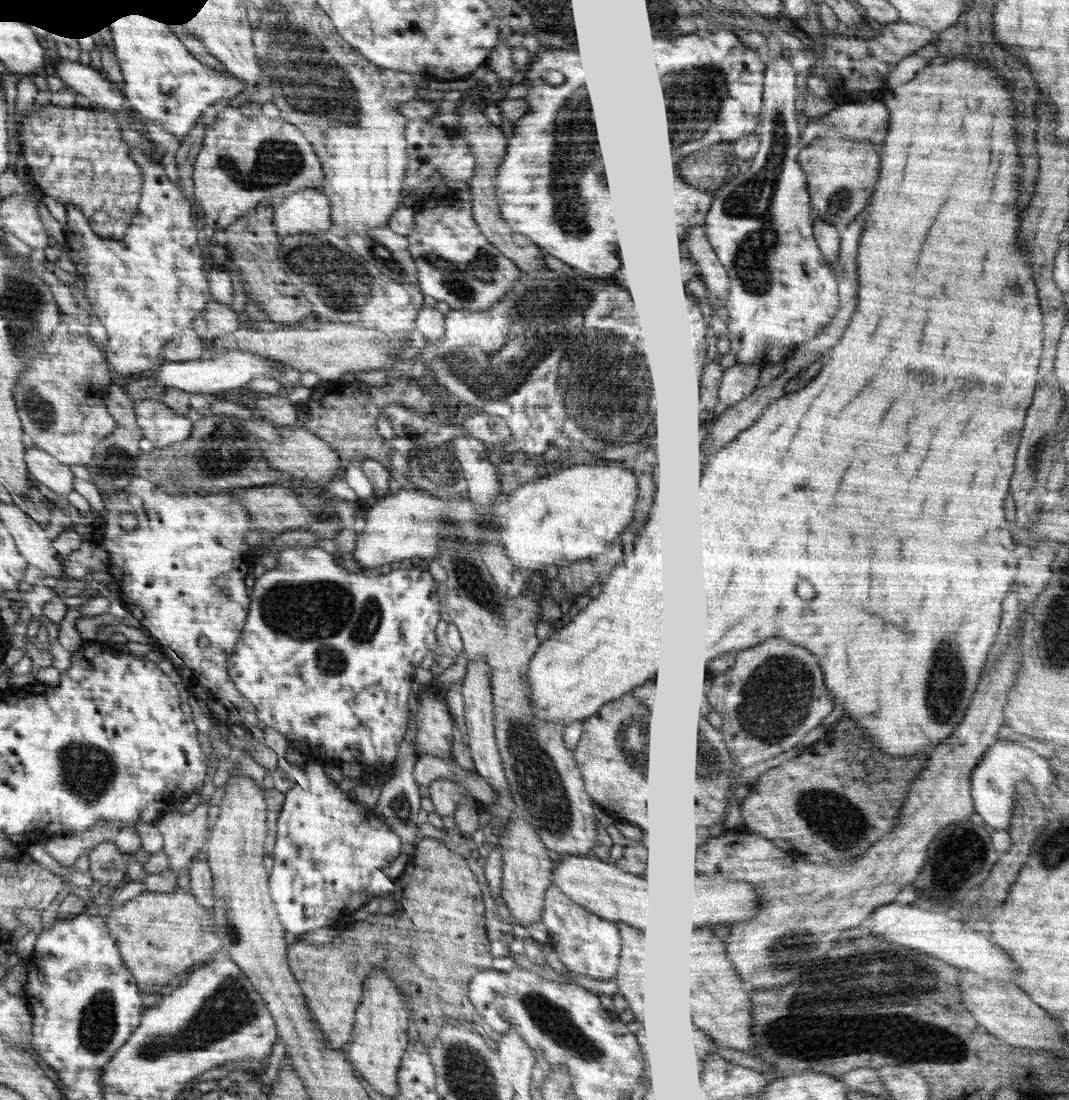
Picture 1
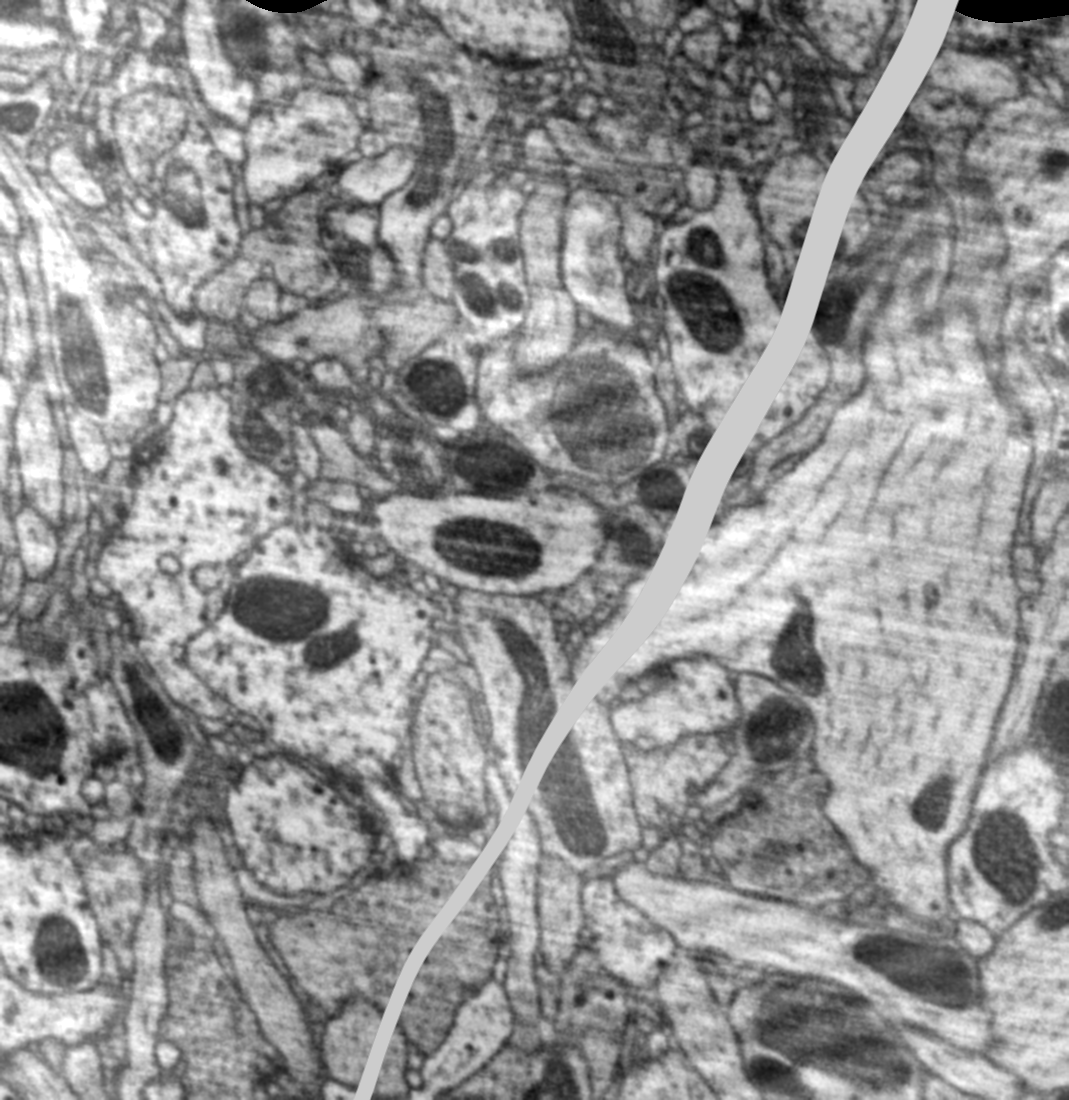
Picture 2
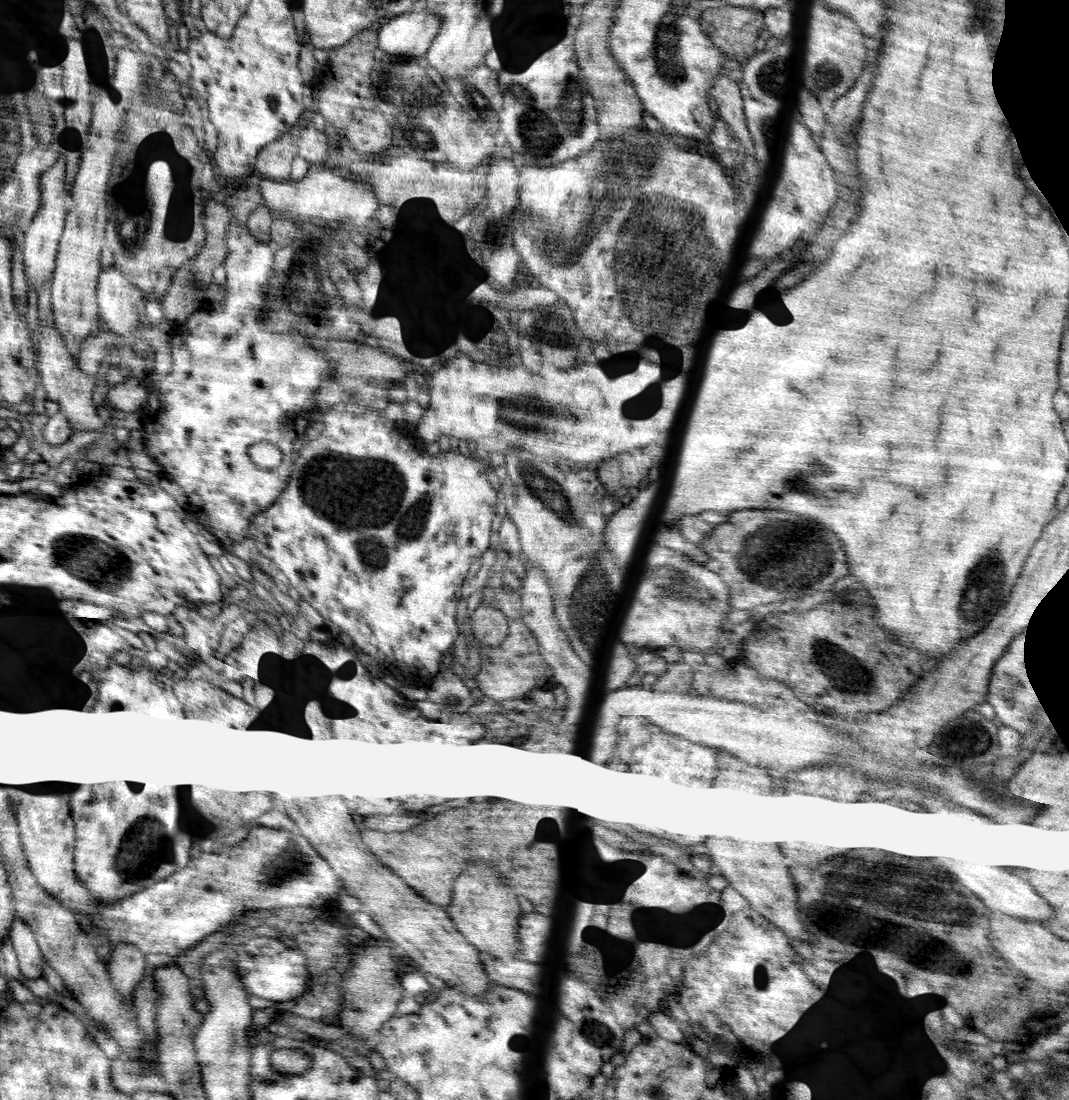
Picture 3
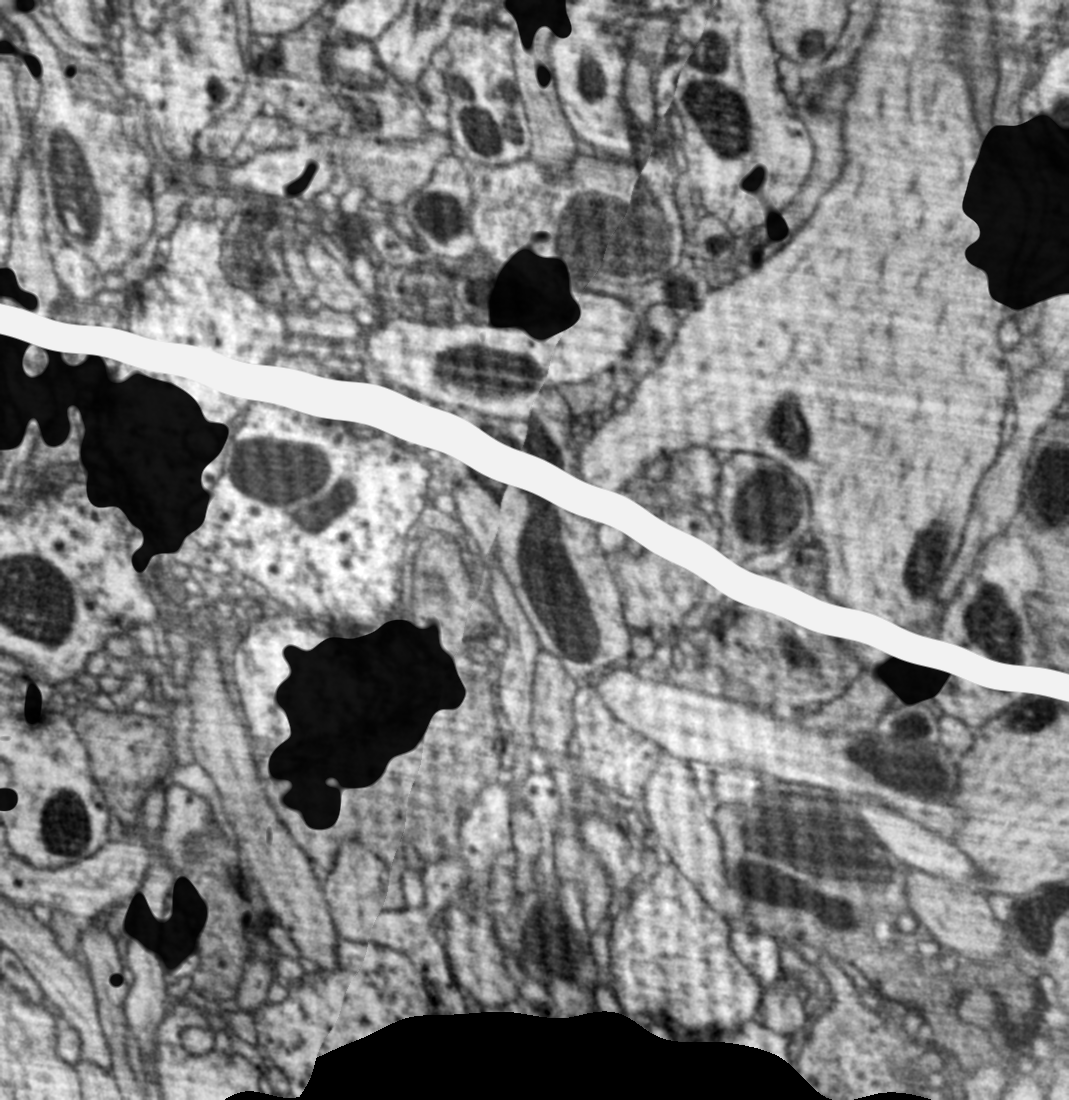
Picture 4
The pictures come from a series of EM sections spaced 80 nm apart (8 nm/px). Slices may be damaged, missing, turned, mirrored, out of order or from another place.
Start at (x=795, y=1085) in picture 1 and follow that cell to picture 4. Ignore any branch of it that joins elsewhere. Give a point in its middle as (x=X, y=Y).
(x=760, y=952)

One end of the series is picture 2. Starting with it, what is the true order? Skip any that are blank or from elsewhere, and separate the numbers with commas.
2, 4, 3, 1

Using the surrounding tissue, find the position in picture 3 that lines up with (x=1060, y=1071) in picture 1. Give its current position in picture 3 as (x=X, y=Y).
(x=1066, y=997)

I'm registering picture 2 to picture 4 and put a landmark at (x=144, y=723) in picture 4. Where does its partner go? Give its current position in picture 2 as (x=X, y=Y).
(x=136, y=856)

